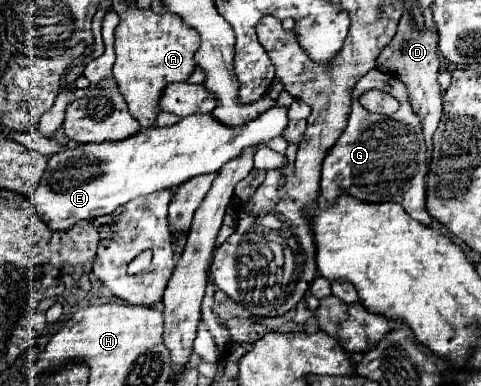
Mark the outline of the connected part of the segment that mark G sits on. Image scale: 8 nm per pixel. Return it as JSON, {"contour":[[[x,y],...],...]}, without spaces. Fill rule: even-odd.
{"contour":[[[372,69],[358,81],[358,85],[352,91],[352,99],[354,99],[354,105],[352,105],[352,113],[350,113],[350,119],[348,119],[348,127],[340,135],[336,145],[328,151],[328,155],[326,155],[324,163],[322,163],[322,183],[320,183],[322,185],[322,189],[320,189],[322,197],[326,199],[328,205],[332,205],[340,197],[340,193],[346,193],[346,195],[350,195],[350,197],[354,197],[358,201],[366,201],[366,203],[386,203],[386,201],[400,203],[412,219],[416,219],[422,225],[430,225],[432,217],[430,217],[430,213],[424,207],[426,143],[424,143],[424,137],[422,137],[422,125],[418,121],[418,115],[414,113],[414,109],[410,105],[410,99],[406,97],[406,87],[402,85],[402,81],[398,81],[390,73],[382,73],[378,69]],[[372,89],[380,89],[380,91],[386,91],[392,97],[396,97],[398,103],[400,103],[400,109],[394,115],[368,113],[358,103],[358,97],[362,93],[366,93],[366,91],[372,91]]]}

